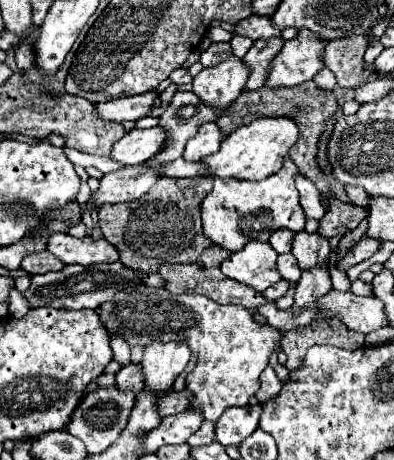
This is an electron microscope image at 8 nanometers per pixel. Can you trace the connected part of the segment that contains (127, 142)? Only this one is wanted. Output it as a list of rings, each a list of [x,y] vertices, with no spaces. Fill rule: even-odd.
[[[155,126],[147,130],[131,130],[119,142],[115,142],[111,158],[125,166],[143,164],[165,148],[165,140],[167,138],[163,126]]]

